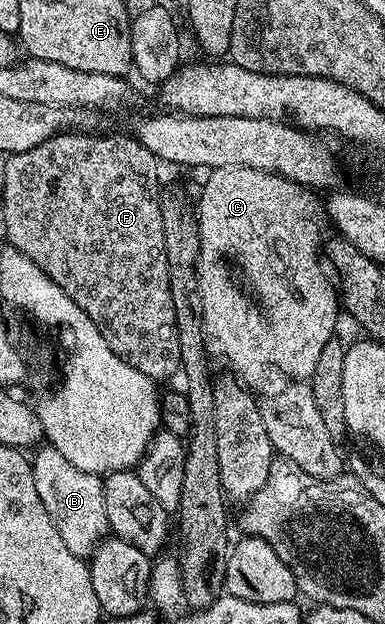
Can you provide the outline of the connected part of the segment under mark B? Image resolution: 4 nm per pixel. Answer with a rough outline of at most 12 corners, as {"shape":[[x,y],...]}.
{"shape":[[50,445],[31,459],[58,536],[91,559],[110,534],[101,475]]}

